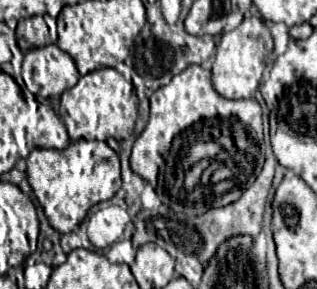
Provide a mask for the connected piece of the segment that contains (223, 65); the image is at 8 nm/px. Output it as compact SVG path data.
M246 17L236 31L224 33L220 45L216 47L216 59L212 67L214 89L226 99L250 99L262 81L264 63L272 49L272 35L264 21L260 21L258 17Z

